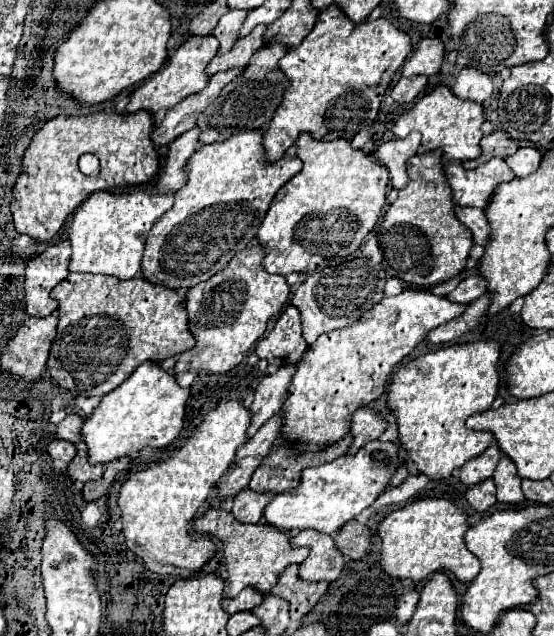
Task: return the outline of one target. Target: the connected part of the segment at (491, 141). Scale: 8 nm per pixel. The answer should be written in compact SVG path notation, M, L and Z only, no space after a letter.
M492 132L492 134L488 134L488 136L484 136L482 142L480 142L480 146L482 146L482 156L476 158L476 160L464 162L464 164L462 164L464 168L478 168L480 164L488 162L488 160L494 158L494 156L506 158L506 156L510 156L510 154L514 154L514 152L518 150L516 146L510 146L510 142L508 142L508 138L506 138L504 132Z

